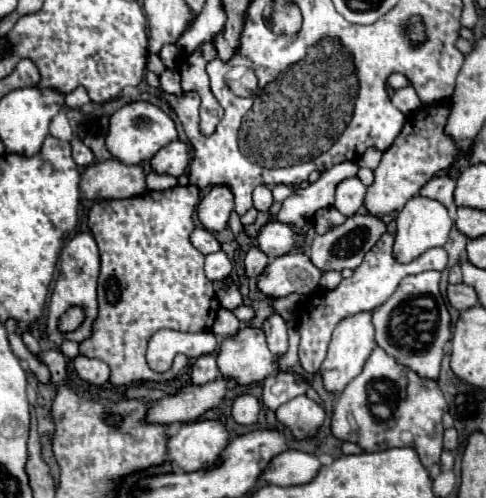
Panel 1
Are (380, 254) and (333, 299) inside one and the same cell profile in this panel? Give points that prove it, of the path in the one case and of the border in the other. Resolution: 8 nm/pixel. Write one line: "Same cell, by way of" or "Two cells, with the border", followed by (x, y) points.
Same cell, by way of (380, 272)

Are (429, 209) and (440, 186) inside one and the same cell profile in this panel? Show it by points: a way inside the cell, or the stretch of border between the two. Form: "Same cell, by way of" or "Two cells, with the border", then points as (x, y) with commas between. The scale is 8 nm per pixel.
Two cells, with the border (420, 193), (423, 197), (433, 198), (434, 200), (438, 200), (438, 202), (441, 202), (444, 206), (446, 206), (449, 215), (454, 220)

